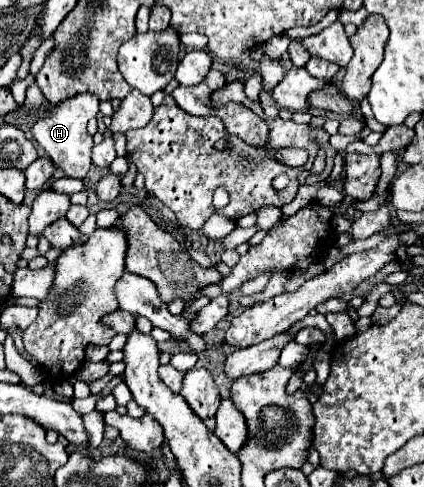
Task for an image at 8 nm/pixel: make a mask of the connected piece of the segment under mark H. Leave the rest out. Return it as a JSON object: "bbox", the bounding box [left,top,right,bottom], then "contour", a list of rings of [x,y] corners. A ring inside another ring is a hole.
{"bbox":[31,92,99,178],"contour":[[[81,92],[63,102],[51,104],[45,100],[45,112],[31,122],[31,134],[35,142],[49,154],[53,164],[65,172],[69,178],[85,178],[91,166],[93,138],[87,132],[87,122],[99,112],[99,100],[91,92]]]}

